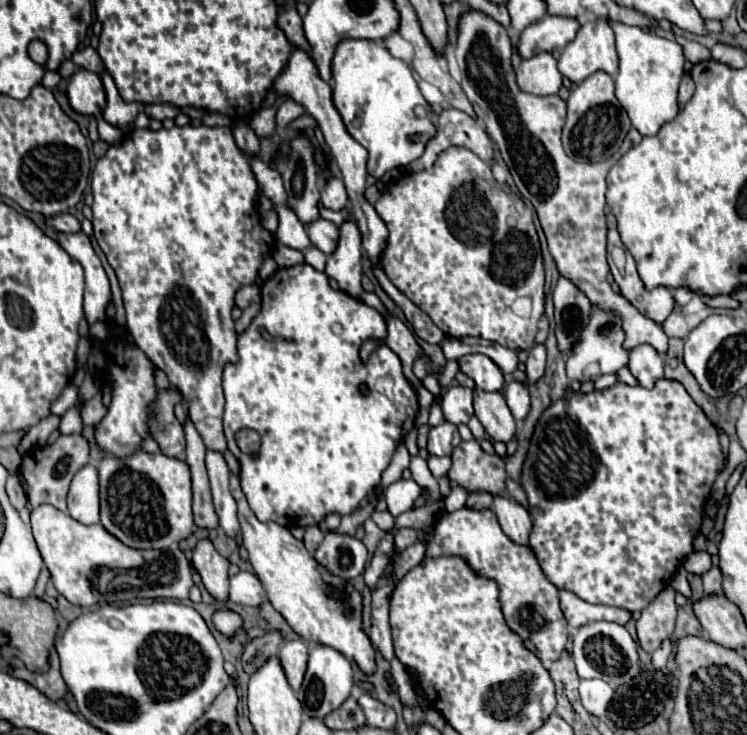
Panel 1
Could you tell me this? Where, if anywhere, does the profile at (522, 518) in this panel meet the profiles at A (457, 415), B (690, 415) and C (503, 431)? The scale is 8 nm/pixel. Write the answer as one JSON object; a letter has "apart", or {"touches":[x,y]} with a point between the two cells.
{"A":"apart","B":{"touches":[531,526]},"C":"apart"}

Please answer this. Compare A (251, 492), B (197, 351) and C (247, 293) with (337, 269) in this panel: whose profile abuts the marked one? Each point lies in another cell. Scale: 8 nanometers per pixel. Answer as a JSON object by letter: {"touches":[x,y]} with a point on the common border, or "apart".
{"A":{"touches":[348,294]},"B":"apart","C":"apart"}

